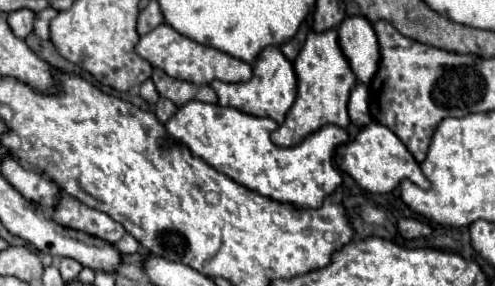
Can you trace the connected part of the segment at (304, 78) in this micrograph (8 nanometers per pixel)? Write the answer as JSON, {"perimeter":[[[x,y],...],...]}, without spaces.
{"perimeter":[[[327,30],[319,34],[309,32],[299,56],[293,62],[293,68],[297,72],[297,100],[287,112],[285,122],[271,134],[273,142],[277,146],[295,146],[327,124],[347,128],[347,102],[351,90],[357,84],[357,78],[339,46],[337,30]]]}

